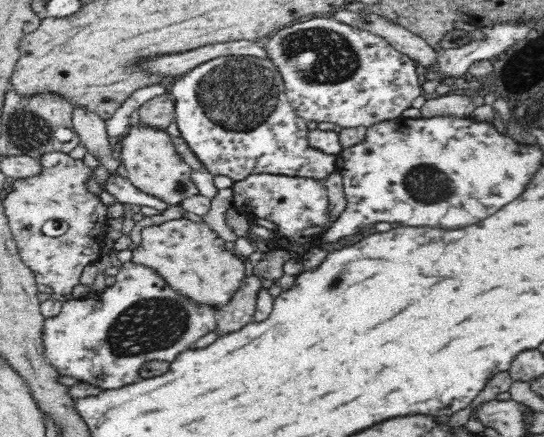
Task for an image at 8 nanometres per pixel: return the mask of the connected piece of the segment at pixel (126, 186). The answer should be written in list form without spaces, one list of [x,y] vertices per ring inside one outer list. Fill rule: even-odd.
[[[117,173],[108,176],[106,191],[117,198],[119,202],[130,204],[135,208],[150,206],[150,208],[156,208],[156,210],[164,212],[171,206],[168,201],[152,196],[152,194],[146,194],[146,191],[136,188],[126,177],[122,178]]]

